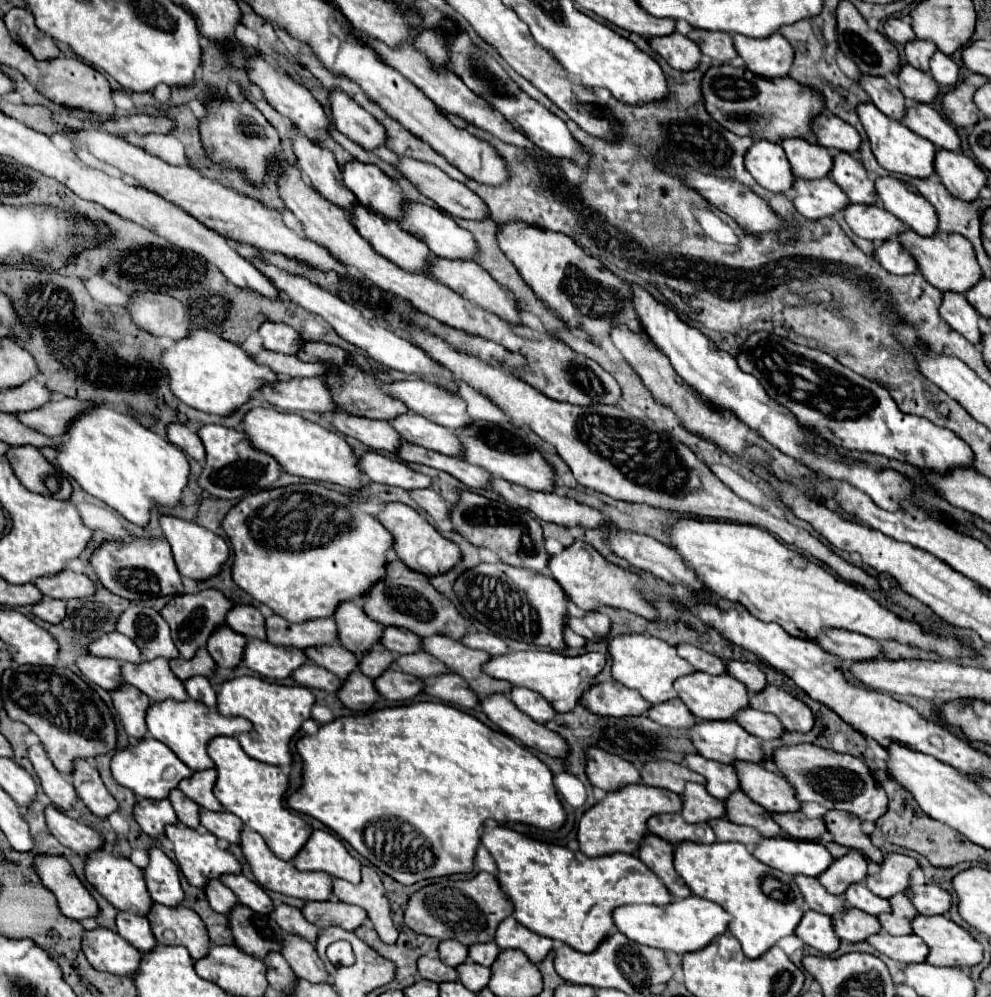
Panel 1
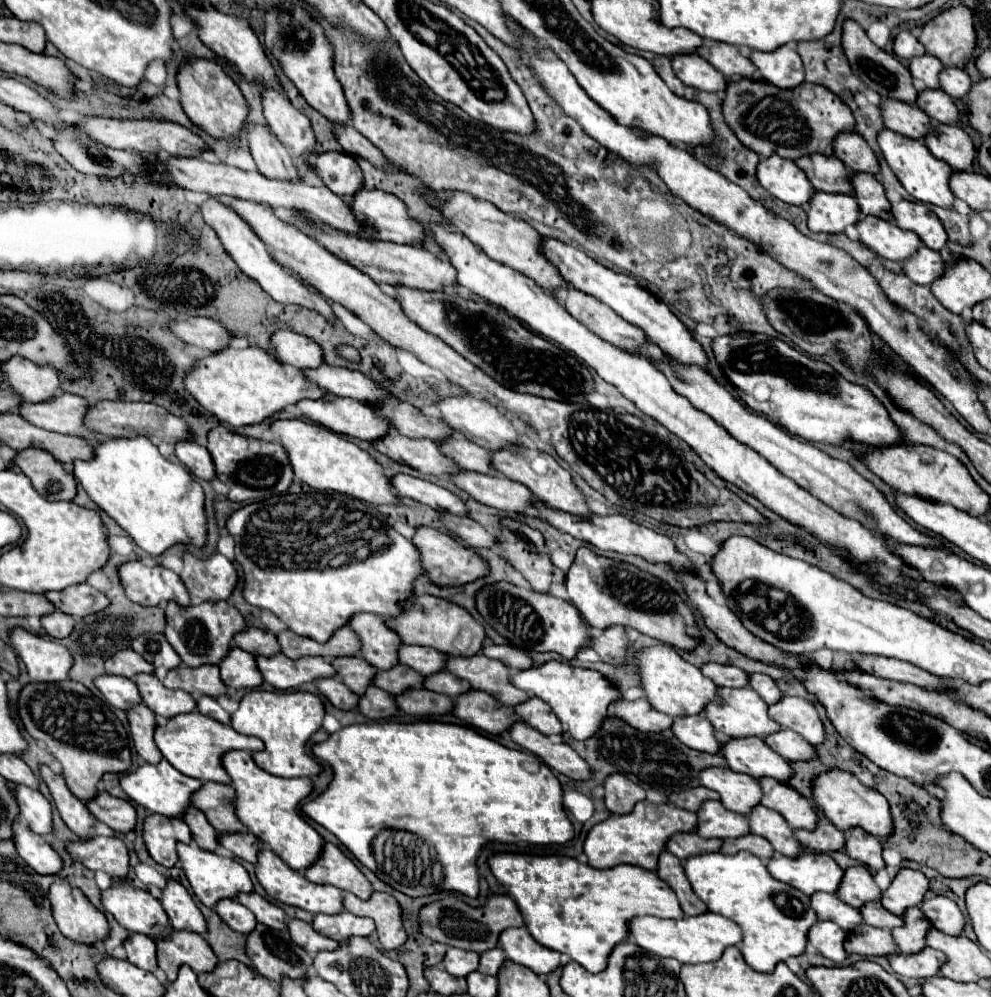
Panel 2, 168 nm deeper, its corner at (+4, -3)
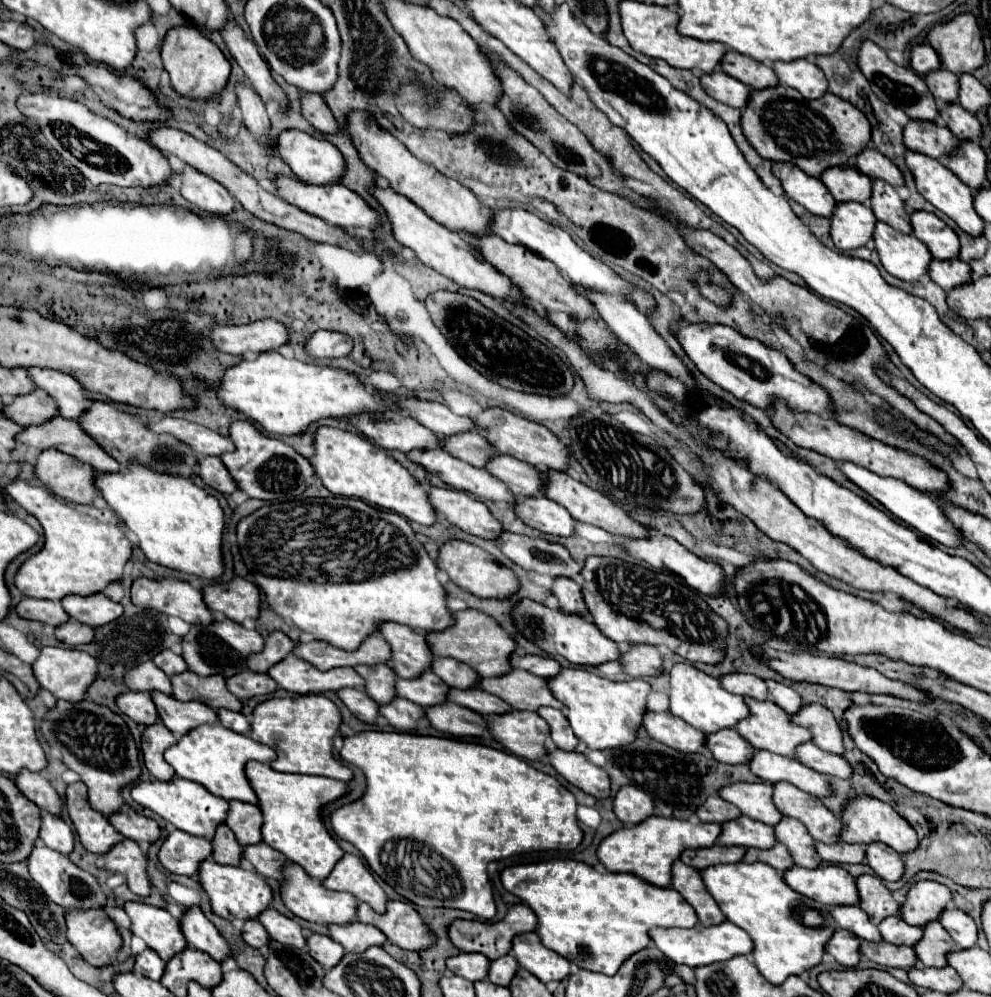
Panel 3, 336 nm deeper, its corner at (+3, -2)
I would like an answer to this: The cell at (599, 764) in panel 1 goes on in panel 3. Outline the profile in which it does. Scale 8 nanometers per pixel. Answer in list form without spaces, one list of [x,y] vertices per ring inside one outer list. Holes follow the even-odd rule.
[[[621,787],[613,807],[615,807],[615,815],[625,825],[639,825],[643,823],[643,819],[655,815],[655,805],[651,797],[637,787]]]

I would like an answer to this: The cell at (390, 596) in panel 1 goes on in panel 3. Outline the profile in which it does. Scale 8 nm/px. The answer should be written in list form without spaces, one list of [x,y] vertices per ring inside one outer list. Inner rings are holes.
[[[465,609],[453,613],[455,625],[449,627],[443,633],[429,633],[427,641],[435,657],[453,657],[461,663],[467,663],[469,667],[475,667],[481,677],[497,677],[497,675],[507,675],[513,671],[511,667],[511,655],[517,651],[515,639],[489,615],[475,611],[475,609]]]

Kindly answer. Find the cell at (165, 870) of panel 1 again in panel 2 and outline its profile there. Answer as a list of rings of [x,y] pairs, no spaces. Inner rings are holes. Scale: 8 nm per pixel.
[[[174,878],[166,880],[166,886],[162,888],[162,894],[160,894],[160,904],[162,904],[164,912],[168,914],[170,924],[174,928],[178,928],[178,930],[186,928],[186,930],[200,932],[200,934],[206,932],[206,920],[204,920],[202,912],[194,904],[188,890]]]

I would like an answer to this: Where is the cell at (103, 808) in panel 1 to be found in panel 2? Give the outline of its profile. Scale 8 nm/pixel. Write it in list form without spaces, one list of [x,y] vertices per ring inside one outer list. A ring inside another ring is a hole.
[[[98,792],[90,802],[86,802],[86,808],[94,818],[106,822],[112,830],[118,832],[128,832],[136,824],[134,806],[108,792]]]

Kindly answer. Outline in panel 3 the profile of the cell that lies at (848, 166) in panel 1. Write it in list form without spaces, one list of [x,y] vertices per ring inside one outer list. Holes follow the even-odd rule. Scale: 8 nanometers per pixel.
[[[875,181],[873,183],[873,195],[871,195],[871,209],[875,217],[893,229],[911,235],[913,227],[909,221],[909,213],[903,207],[901,197],[897,195],[895,187],[891,187],[885,181]]]

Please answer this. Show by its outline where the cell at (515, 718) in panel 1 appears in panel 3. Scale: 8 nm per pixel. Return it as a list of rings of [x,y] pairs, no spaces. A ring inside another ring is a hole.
[[[551,749],[547,757],[549,757],[549,763],[557,769],[557,773],[561,773],[571,785],[579,787],[587,795],[593,795],[595,799],[609,797],[611,793],[609,775],[601,767],[589,763],[585,755],[577,751],[565,753],[559,749]]]

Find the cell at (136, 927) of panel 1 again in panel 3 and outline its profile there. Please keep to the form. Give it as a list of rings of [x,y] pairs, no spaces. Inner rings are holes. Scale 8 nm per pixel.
[[[145,949],[141,955],[137,955],[133,971],[137,975],[149,977],[153,981],[159,981],[163,977],[163,973],[165,973],[165,961],[159,959],[159,955],[155,955],[155,951]]]

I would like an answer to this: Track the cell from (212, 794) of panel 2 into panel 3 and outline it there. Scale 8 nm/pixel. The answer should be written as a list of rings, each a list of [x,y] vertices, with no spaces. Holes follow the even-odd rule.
[[[239,801],[229,803],[227,825],[235,833],[235,837],[239,837],[239,843],[243,843],[243,847],[263,841],[263,837],[261,837],[263,815],[257,805],[239,803]]]

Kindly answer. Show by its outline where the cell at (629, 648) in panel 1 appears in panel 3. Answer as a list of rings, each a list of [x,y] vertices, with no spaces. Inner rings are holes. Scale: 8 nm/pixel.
[[[677,663],[671,669],[671,713],[681,717],[691,727],[697,727],[705,733],[717,733],[721,729],[733,729],[741,719],[749,717],[749,707],[743,697],[733,695],[723,689],[719,679],[699,671],[693,665]]]

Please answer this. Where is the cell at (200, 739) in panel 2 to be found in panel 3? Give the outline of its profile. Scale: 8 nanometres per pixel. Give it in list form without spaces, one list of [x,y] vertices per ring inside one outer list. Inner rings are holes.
[[[219,723],[215,727],[197,727],[195,731],[191,731],[191,735],[183,735],[183,739],[179,739],[173,747],[165,751],[165,761],[173,767],[177,777],[195,781],[203,785],[209,793],[225,801],[243,801],[253,805],[257,805],[259,799],[245,775],[245,765],[247,761],[271,763],[271,759],[275,759],[275,751],[271,747],[263,747],[261,743],[255,743],[251,737],[225,729]]]

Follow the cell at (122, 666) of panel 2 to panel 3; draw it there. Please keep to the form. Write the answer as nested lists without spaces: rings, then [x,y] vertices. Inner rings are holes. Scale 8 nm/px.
[[[141,663],[139,667],[131,669],[125,675],[125,683],[131,691],[161,691],[165,695],[173,695],[171,691],[171,681],[167,675],[163,675],[163,671],[159,671],[159,667],[155,667],[155,663]]]

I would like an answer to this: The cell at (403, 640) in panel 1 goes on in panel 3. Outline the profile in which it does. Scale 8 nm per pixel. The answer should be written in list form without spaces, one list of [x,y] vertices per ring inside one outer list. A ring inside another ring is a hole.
[[[435,659],[431,671],[439,675],[453,689],[471,689],[479,683],[479,673],[455,659]]]

